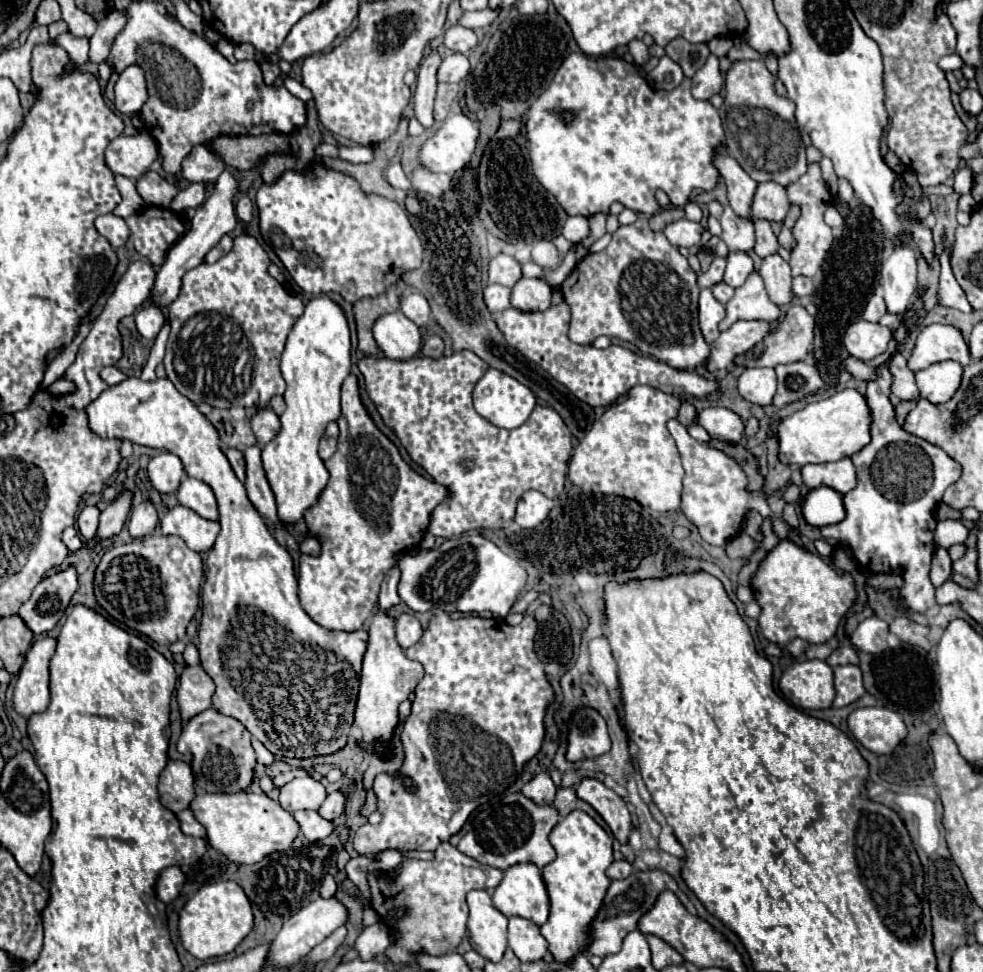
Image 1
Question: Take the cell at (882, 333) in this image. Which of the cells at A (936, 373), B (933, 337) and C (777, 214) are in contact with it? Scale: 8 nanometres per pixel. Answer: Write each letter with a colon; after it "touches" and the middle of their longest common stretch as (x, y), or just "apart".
A: apart
B: apart
C: apart

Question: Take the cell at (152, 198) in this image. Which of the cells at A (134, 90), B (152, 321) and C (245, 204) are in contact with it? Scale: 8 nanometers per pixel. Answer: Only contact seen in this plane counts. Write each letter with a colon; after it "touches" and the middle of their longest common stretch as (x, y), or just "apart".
A: apart
B: apart
C: apart

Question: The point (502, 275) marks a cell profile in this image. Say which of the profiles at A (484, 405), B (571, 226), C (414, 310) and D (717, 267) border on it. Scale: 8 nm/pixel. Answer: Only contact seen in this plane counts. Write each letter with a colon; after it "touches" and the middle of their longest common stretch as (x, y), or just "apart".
A: apart
B: apart
C: apart
D: apart

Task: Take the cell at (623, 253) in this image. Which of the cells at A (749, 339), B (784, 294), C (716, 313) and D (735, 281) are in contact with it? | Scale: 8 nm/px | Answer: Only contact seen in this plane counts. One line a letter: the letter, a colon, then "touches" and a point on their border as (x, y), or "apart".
A: touches (708, 355)
B: apart
C: touches (698, 320)
D: apart

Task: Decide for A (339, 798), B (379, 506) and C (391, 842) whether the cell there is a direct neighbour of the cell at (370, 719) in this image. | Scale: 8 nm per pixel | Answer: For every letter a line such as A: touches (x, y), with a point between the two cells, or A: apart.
A: apart
B: touches (371, 619)
C: touches (417, 662)

